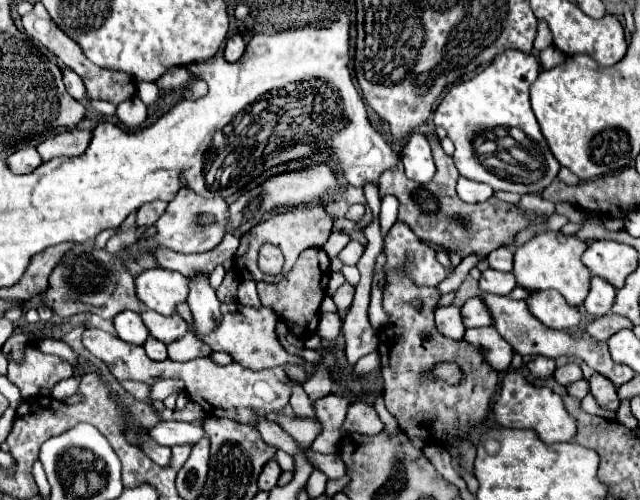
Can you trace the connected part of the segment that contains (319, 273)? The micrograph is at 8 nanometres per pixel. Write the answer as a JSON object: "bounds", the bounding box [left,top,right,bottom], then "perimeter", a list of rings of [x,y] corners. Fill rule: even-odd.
{"bounds":[258,249,330,337],"perimeter":[[[306,249],[300,253],[296,265],[292,271],[274,285],[268,283],[258,283],[258,297],[264,307],[270,307],[278,319],[282,319],[288,327],[288,331],[296,337],[312,337],[318,327],[318,317],[320,317],[320,303],[326,295],[326,285],[330,279],[330,259],[322,249]]]}

